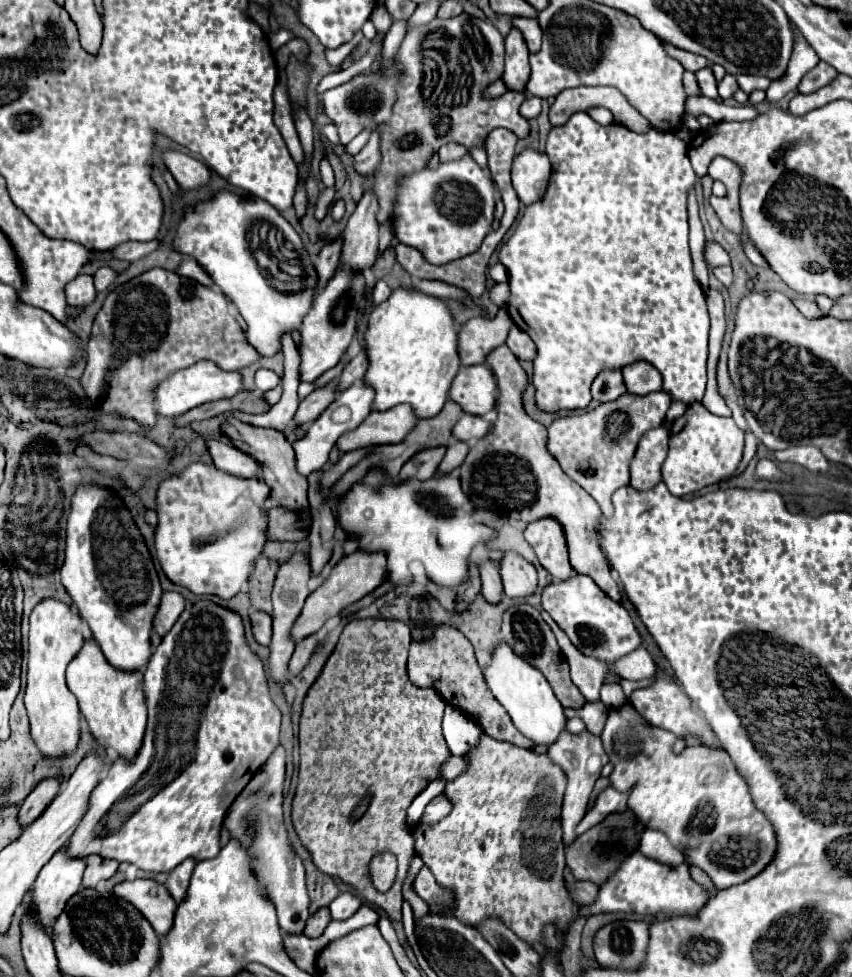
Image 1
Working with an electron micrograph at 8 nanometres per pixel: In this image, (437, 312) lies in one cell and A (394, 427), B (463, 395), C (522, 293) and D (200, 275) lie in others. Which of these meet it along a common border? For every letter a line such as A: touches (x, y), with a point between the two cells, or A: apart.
A: touches (398, 404)
B: touches (452, 382)
C: apart
D: apart

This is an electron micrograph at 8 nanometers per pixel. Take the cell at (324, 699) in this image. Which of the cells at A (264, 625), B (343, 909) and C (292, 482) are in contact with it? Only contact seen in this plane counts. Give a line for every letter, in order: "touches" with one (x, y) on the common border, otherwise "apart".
A: apart
B: touches (357, 894)
C: apart

